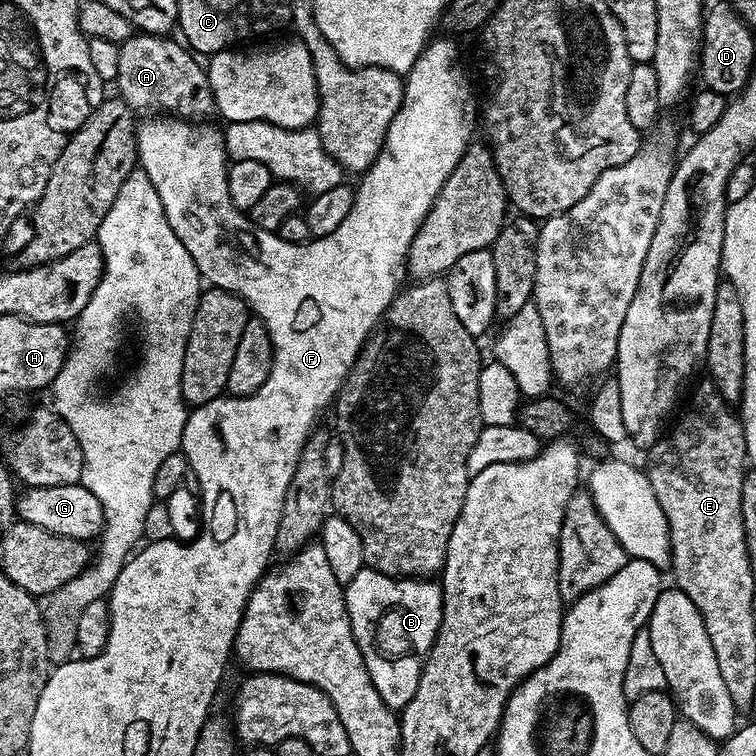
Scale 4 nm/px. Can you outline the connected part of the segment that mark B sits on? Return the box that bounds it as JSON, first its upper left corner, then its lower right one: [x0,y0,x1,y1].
[344,566,444,710]

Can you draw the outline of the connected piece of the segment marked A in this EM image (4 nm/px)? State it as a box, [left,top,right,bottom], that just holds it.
[115,34,216,122]

